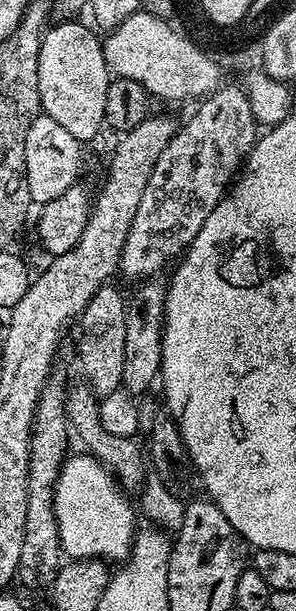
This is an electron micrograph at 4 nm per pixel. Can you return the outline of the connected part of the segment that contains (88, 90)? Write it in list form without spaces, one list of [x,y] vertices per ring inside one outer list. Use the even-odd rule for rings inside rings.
[[[80,20],[58,21],[52,27],[46,28],[39,47],[39,99],[41,100],[41,113],[44,116],[55,119],[55,123],[61,124],[62,127],[70,134],[75,135],[75,139],[82,143],[88,143],[93,136],[105,125],[105,108],[107,107],[107,87],[111,80],[109,64],[105,61],[105,46],[102,38],[96,37],[91,30],[85,25],[80,25]]]

